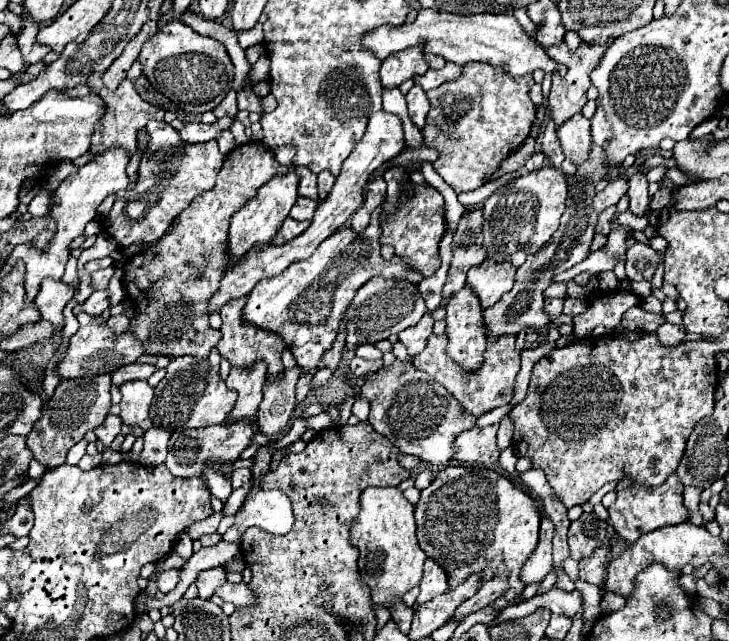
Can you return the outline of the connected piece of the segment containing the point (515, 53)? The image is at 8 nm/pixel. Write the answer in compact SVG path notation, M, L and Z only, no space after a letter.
M419 10L419 16L413 24L403 26L381 26L367 36L363 36L363 46L375 52L377 58L385 60L393 52L407 50L419 40L427 40L427 52L443 56L447 62L455 62L465 66L467 62L487 62L491 66L507 66L511 76L523 76L525 72L533 72L541 68L545 74L553 74L555 70L563 70L555 60L551 60L541 46L531 40L519 22L515 20L513 12L507 14L449 14L439 10Z

